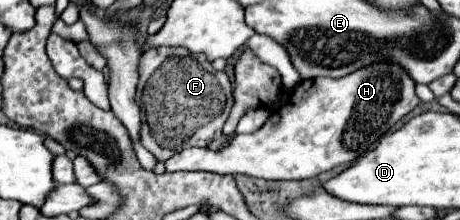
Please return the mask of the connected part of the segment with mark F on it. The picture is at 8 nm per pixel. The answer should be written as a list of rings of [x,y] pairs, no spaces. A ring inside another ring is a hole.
[[[157,47],[141,55],[137,101],[143,109],[145,125],[151,127],[143,127],[143,147],[157,159],[167,161],[183,147],[207,147],[215,135],[221,133],[233,107],[233,93],[229,77],[215,75],[211,63],[207,63],[205,57],[189,57],[183,47]],[[153,75],[157,75],[157,79]],[[175,107],[183,109],[177,111]]]

